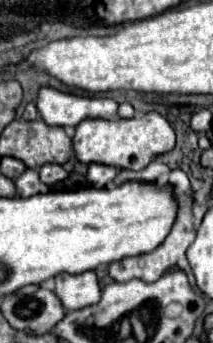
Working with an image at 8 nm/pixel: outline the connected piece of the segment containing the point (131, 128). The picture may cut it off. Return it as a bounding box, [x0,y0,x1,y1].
[73,112,175,170]

